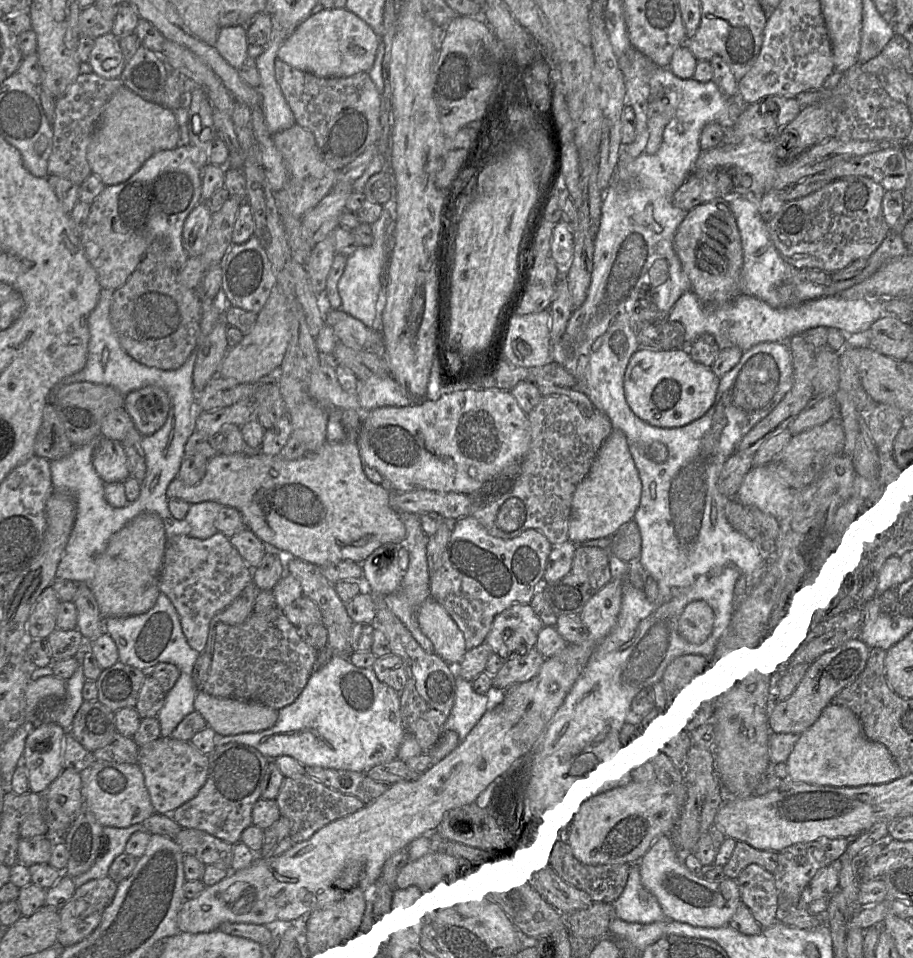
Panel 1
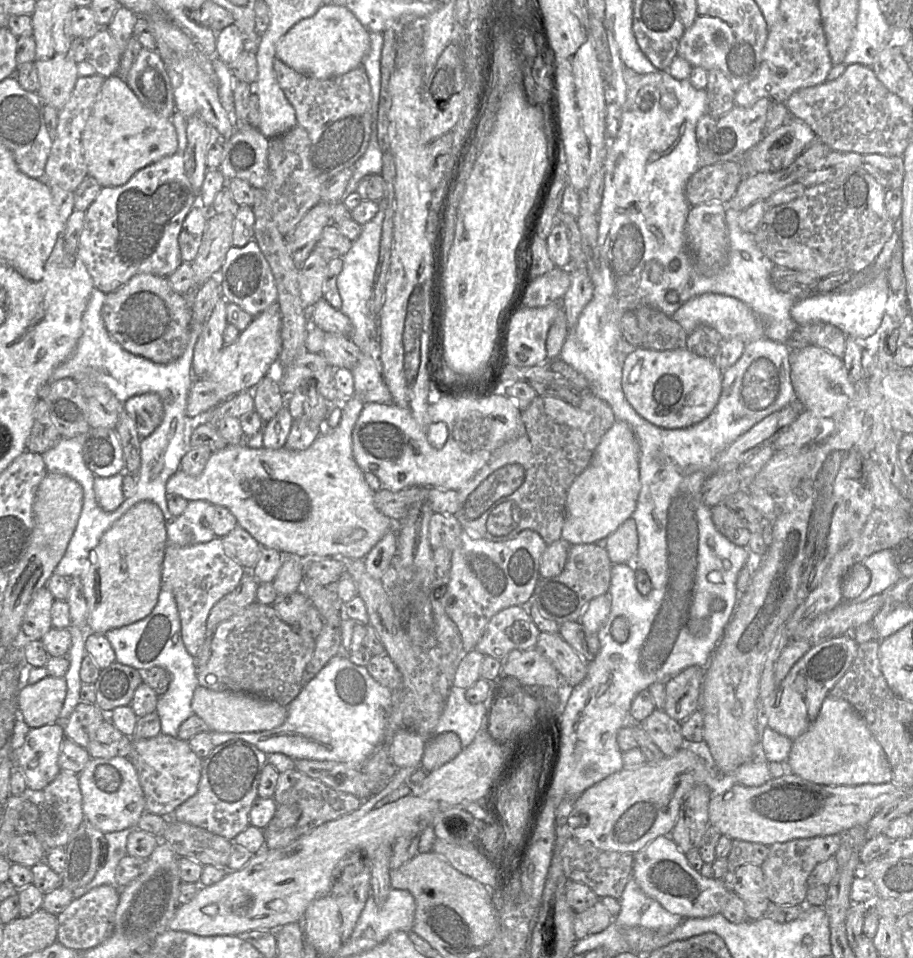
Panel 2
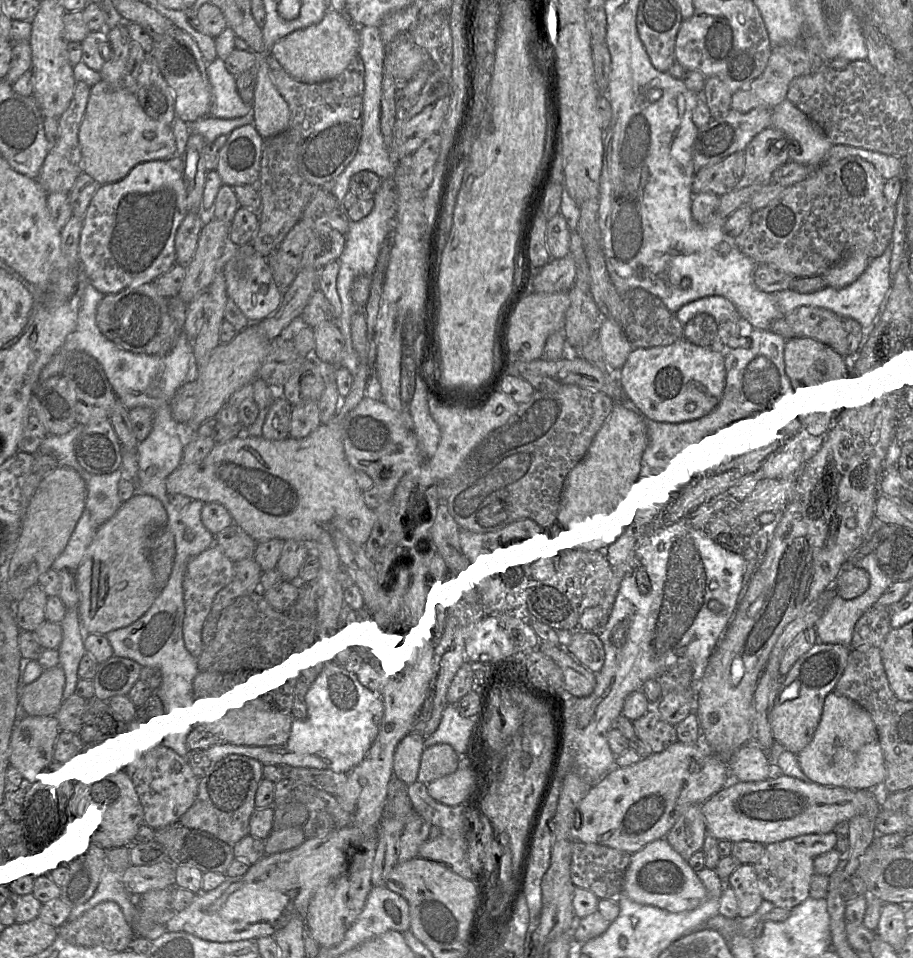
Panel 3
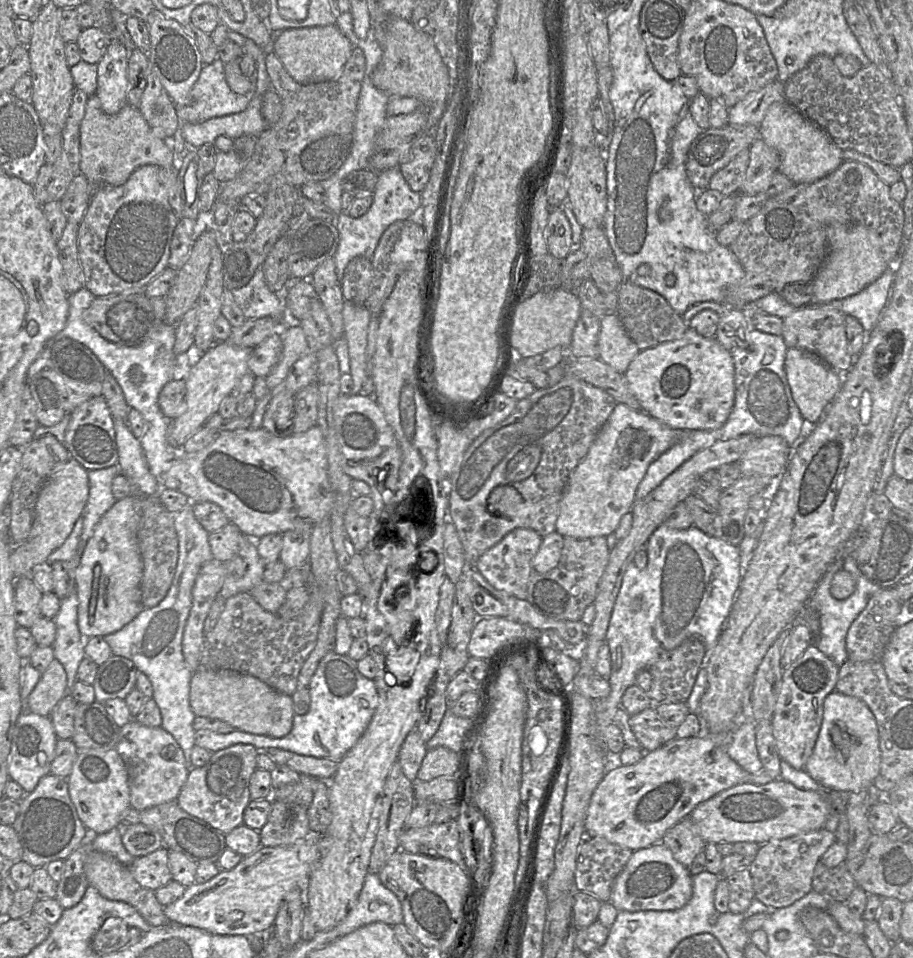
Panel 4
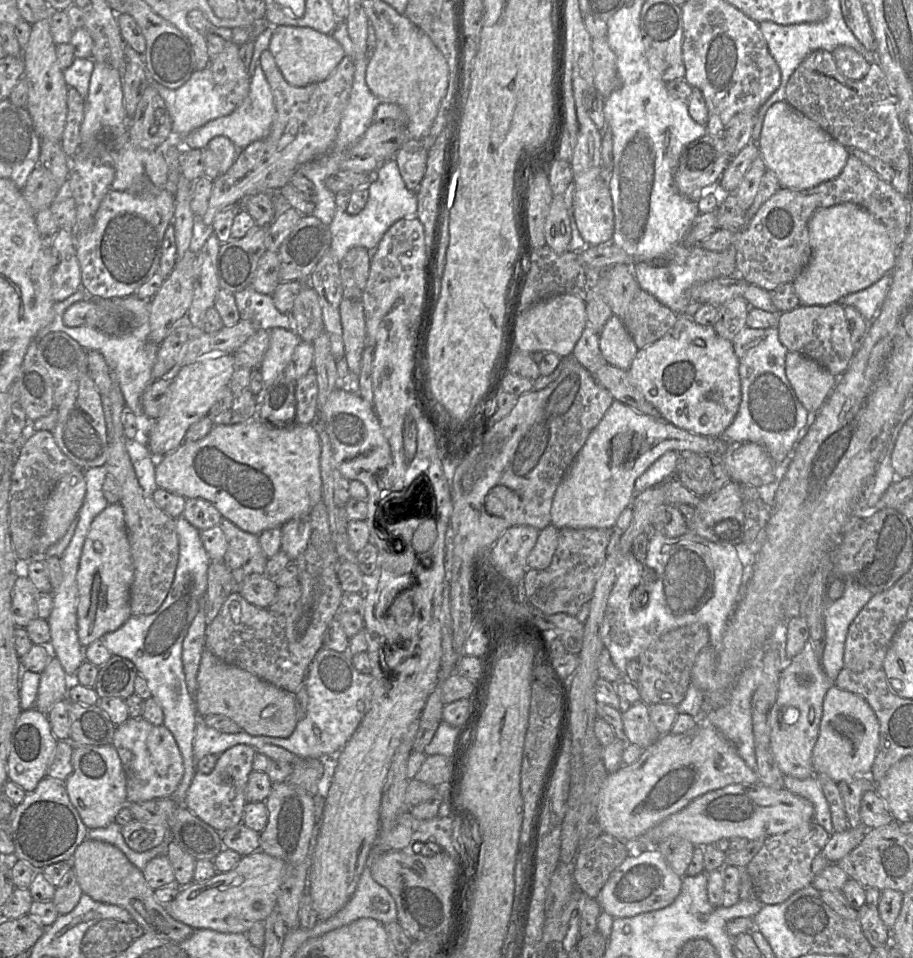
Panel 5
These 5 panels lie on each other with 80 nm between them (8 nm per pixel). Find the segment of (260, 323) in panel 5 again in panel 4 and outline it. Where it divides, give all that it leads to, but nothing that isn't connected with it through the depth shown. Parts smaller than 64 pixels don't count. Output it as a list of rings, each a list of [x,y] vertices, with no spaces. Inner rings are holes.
[[[261,266],[245,286],[230,291],[246,319],[282,317],[284,305],[281,293],[269,289]]]

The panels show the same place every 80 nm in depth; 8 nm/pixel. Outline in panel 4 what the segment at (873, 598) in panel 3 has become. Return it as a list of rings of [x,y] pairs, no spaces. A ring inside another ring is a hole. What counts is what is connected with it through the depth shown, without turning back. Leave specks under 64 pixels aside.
[[[841,548],[839,549],[835,559],[828,566],[825,574],[820,580],[817,588],[811,596],[812,606],[819,613],[820,626],[817,637],[815,638],[815,645],[829,657],[835,664],[841,667],[848,659],[847,653],[847,635],[854,620],[859,614],[865,609],[869,600],[874,594],[879,592],[881,588],[876,584],[872,583],[866,576],[860,571],[857,563],[852,555],[846,557],[845,560],[841,556]],[[845,570],[852,574],[856,580],[855,591],[845,600],[837,600],[831,594],[831,582],[834,575]]]

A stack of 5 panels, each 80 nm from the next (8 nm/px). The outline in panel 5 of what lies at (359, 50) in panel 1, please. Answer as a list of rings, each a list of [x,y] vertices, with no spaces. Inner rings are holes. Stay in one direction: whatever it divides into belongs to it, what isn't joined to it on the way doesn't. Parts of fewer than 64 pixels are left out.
[[[298,26],[273,27],[269,50],[285,80],[295,87],[305,87],[327,79],[346,56],[342,46],[331,34]]]

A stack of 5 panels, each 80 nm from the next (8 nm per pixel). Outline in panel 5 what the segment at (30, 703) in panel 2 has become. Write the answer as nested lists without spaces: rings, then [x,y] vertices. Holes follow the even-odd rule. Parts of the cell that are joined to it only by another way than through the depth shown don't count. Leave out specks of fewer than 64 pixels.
[[[51,656],[48,664],[40,673],[37,697],[34,707],[47,713],[58,701],[67,697],[71,680],[67,677],[59,660]]]

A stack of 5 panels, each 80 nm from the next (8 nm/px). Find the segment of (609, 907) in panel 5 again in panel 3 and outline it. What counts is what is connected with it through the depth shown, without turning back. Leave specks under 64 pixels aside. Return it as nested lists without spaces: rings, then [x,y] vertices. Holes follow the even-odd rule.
[[[665,838],[652,841],[632,854],[624,875],[622,894],[636,903],[672,913],[694,910],[708,898],[708,892],[696,872]]]

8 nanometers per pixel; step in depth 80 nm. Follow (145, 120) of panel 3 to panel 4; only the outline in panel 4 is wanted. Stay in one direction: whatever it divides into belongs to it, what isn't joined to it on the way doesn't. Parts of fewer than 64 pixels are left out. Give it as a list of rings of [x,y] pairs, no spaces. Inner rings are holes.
[[[95,94],[87,99],[79,139],[80,172],[89,182],[98,185],[120,186],[141,166],[153,164],[172,168],[177,160],[169,141],[153,135],[137,107],[126,104],[118,113],[109,115],[102,111]]]

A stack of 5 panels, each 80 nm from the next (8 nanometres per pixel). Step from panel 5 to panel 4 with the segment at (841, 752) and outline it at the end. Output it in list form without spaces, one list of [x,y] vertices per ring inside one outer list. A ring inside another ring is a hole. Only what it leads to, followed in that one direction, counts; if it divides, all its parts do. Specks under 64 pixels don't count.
[[[832,691],[824,700],[822,724],[804,770],[824,789],[849,793],[873,785],[880,763],[878,727],[873,713],[860,699]]]

